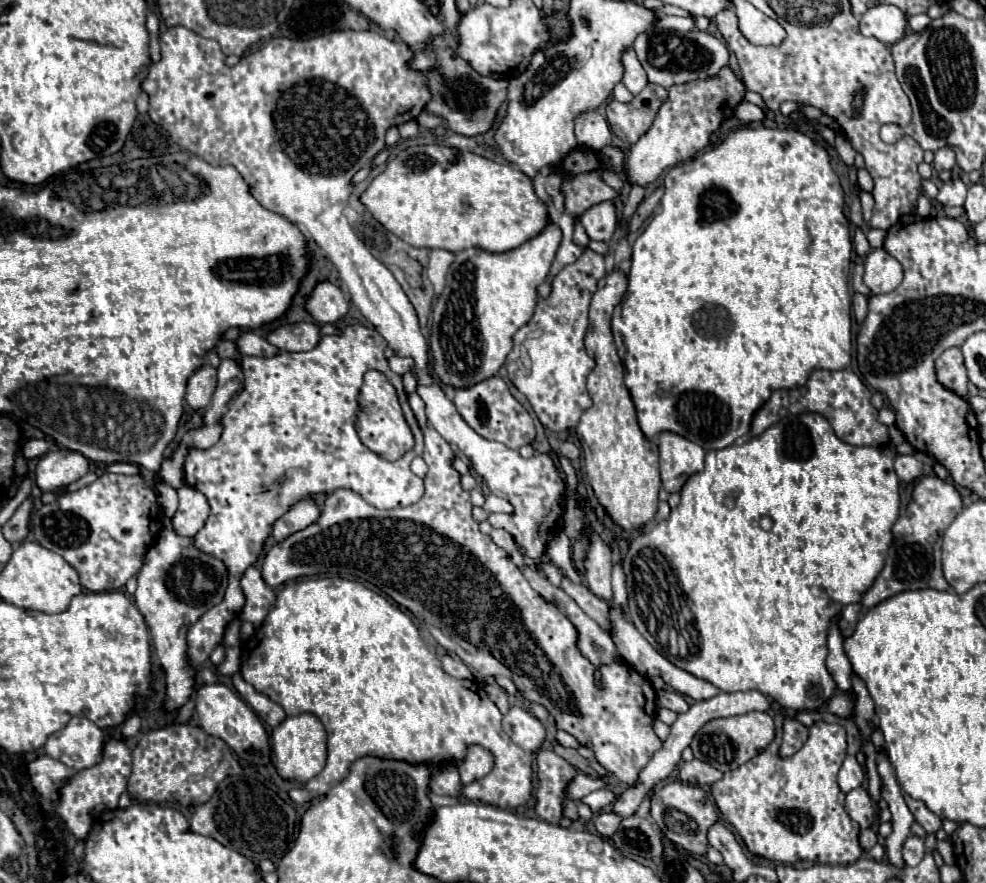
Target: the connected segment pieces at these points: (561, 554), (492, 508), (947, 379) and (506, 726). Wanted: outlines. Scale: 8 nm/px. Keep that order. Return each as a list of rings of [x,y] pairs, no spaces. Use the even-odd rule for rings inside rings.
[[[557,532],[551,536],[551,540],[547,542],[547,552],[549,552],[550,558],[553,562],[565,570],[567,578],[573,580],[573,582],[581,582],[581,576],[579,572],[573,568],[571,564],[572,552],[571,552],[571,540],[565,532]]]
[[[487,496],[485,500],[485,506],[483,506],[487,512],[511,512],[511,504],[507,504],[507,500],[499,498],[499,496]]]
[[[949,348],[937,358],[935,374],[937,374],[937,380],[947,390],[951,390],[959,396],[967,394],[969,380],[967,380],[967,370],[965,370],[965,364],[963,364],[963,354],[961,354],[959,348]]]
[[[509,708],[509,712],[503,716],[503,730],[505,734],[523,750],[535,752],[545,740],[545,728],[541,722],[523,708]]]

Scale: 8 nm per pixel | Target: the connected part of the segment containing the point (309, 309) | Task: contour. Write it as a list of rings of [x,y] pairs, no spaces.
[[[321,280],[305,298],[305,312],[319,324],[333,324],[349,312],[349,300],[339,286]]]

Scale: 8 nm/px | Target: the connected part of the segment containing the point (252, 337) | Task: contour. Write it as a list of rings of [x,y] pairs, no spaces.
[[[253,330],[241,332],[241,336],[235,342],[239,356],[275,356],[279,352],[275,346],[271,346]]]

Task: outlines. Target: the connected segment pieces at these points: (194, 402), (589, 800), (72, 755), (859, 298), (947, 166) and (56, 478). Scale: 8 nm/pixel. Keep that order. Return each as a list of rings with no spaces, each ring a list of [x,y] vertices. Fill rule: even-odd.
[[[203,364],[193,372],[193,376],[187,382],[187,404],[193,410],[203,410],[209,406],[211,396],[217,386],[217,370],[211,364]]]
[[[597,790],[597,792],[591,792],[589,796],[585,796],[583,802],[589,804],[591,810],[597,814],[597,812],[609,808],[615,802],[615,798],[617,798],[617,794],[611,790]]]
[[[73,716],[65,728],[49,736],[43,752],[73,770],[83,770],[101,760],[103,742],[105,734],[95,722],[83,716]]]
[[[853,294],[853,312],[855,312],[857,324],[863,324],[867,316],[867,298],[863,294]]]
[[[949,146],[937,150],[935,152],[935,160],[933,160],[933,168],[937,172],[941,172],[941,170],[953,170],[955,168],[955,152]]]
[[[53,450],[39,458],[35,468],[37,486],[43,492],[55,492],[89,472],[89,462],[83,454],[73,450]]]

